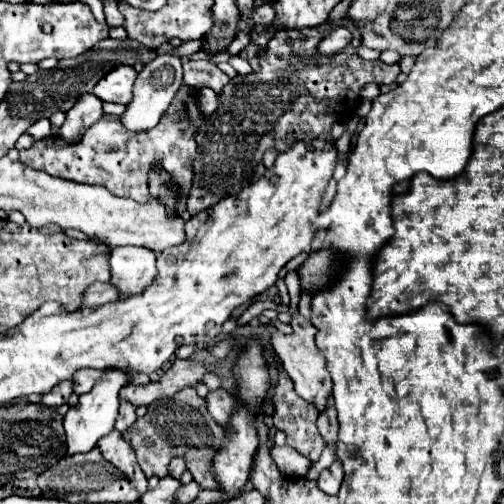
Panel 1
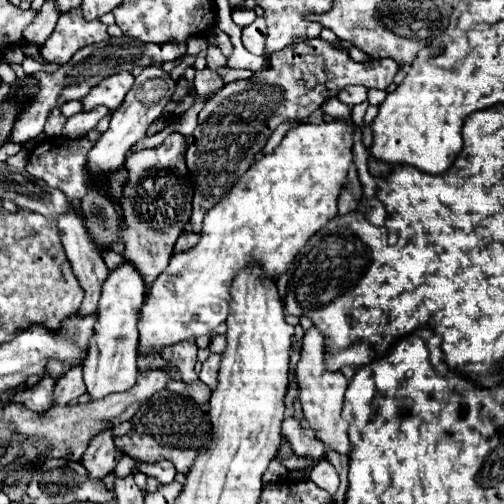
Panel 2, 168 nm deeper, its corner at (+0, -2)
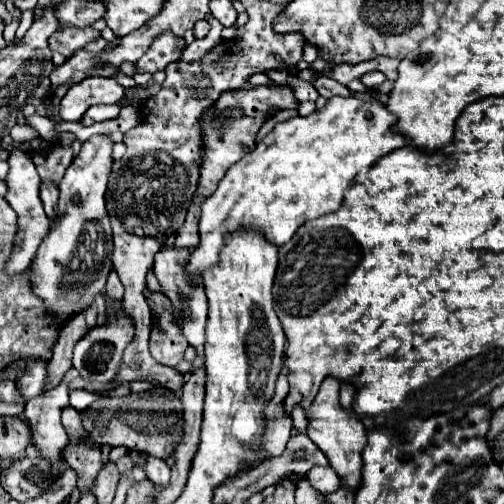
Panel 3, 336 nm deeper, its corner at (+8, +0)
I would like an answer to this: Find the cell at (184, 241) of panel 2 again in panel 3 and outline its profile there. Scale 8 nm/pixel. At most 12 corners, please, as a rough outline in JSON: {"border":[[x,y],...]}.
{"border":[[162,248],[154,274],[174,304],[174,318],[204,350],[208,302],[202,286],[180,274],[188,248]]}

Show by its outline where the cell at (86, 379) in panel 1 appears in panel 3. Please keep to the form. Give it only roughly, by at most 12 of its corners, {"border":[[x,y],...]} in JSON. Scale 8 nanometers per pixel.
{"border":[[70,368],[56,388],[28,400],[22,418],[34,446],[60,476],[68,434],[60,414],[68,406]]}

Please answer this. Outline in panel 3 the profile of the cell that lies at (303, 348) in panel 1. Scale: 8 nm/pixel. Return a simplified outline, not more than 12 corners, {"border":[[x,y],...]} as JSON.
{"border":[[326,376],[306,434],[354,490],[366,446],[362,420],[340,408],[340,382]]}

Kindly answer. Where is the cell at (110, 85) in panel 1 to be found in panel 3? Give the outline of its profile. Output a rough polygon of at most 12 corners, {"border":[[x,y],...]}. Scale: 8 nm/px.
{"border":[[88,76],[60,102],[60,118],[78,122],[94,104],[118,104],[114,78]]}

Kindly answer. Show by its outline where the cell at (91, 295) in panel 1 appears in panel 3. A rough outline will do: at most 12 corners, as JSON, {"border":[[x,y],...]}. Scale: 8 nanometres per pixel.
{"border":[[48,362],[26,364],[20,390],[30,400],[48,382]]}

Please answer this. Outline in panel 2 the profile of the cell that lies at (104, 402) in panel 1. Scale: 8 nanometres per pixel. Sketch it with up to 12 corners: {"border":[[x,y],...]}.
{"border":[[144,280],[104,282],[82,364],[92,400],[136,384]]}

